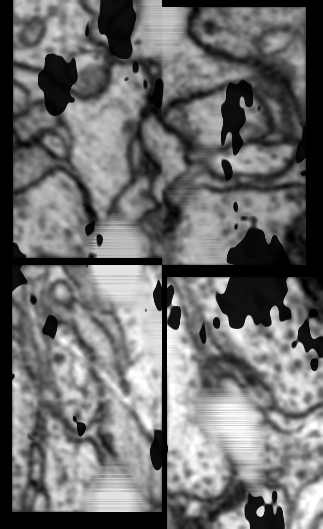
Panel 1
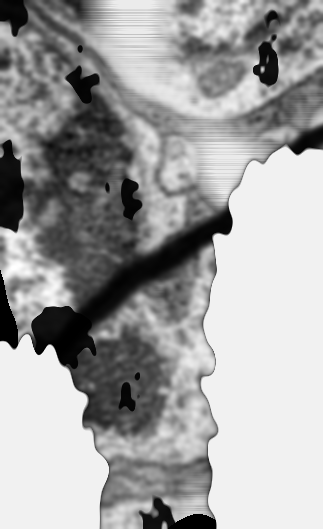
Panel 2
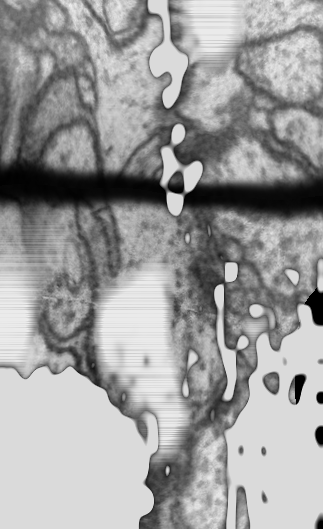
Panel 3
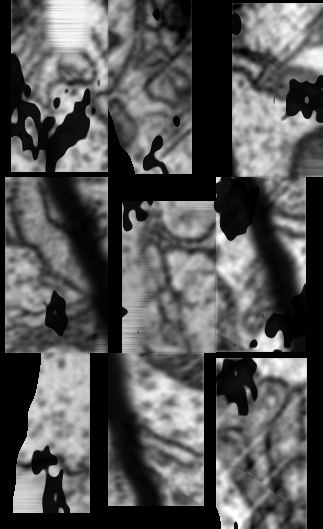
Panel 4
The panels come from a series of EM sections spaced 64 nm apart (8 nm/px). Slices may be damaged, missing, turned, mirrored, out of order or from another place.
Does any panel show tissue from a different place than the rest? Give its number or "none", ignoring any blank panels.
2

